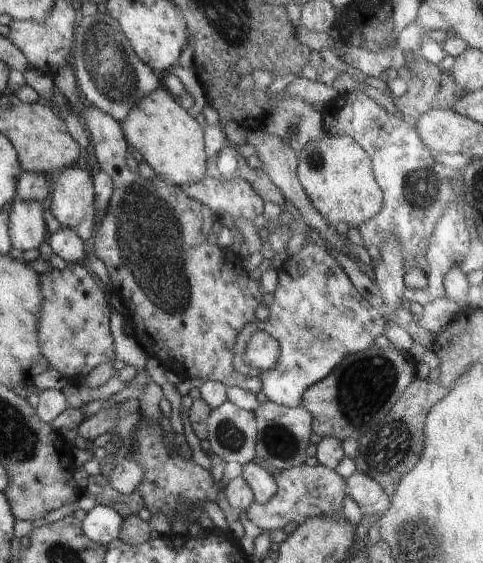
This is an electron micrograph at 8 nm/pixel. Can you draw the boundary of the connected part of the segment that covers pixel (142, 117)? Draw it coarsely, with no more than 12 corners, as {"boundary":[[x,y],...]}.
{"boundary":[[163,84],[122,122],[159,178],[204,178],[203,129]]}

